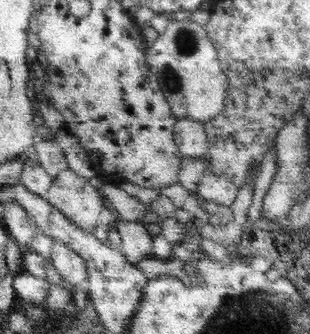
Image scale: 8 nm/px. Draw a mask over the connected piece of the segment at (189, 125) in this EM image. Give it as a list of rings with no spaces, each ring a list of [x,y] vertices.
[[[178,116],[173,138],[183,157],[206,158],[208,142],[204,124]]]

